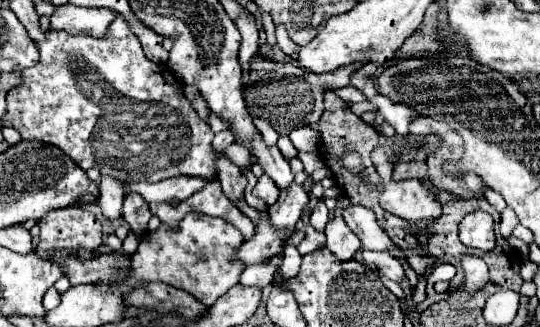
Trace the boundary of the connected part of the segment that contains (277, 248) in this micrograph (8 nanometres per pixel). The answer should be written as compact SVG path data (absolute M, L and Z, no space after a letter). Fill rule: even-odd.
M242 167L244 175L248 179L247 190L245 190L245 201L249 207L253 207L255 211L259 211L259 223L255 229L255 235L251 239L247 239L243 243L243 247L239 249L239 259L245 265L255 265L261 263L267 257L275 257L283 251L285 241L295 233L295 229L275 229L269 223L269 215L267 215L267 207L265 202L257 197L253 197L253 187L256 185L258 178L252 173L249 167Z

